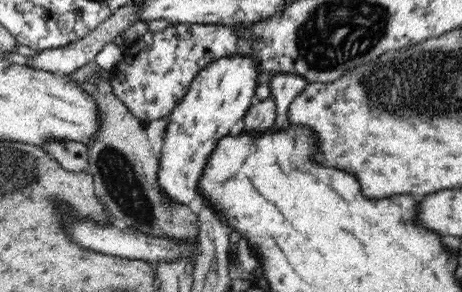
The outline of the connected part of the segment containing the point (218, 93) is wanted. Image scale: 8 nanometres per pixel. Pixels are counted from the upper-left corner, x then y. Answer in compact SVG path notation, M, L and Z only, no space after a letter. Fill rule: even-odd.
M221 57L209 63L191 81L185 97L174 106L162 136L157 183L167 199L188 205L199 194L198 184L217 142L243 120L253 105L259 61L251 57Z

